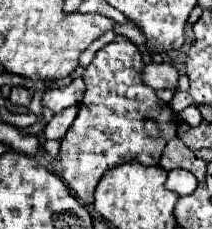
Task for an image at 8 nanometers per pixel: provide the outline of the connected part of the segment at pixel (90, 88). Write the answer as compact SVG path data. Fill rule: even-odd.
M117 35L108 45L110 47L96 53L86 68L82 77L85 92L78 105L79 113L70 125L68 133L62 137L60 153L56 155L56 163L52 163L52 171L60 179L64 179L68 189L84 205L90 205L94 201L94 189L108 169L128 161L136 161L142 165L158 165L164 143L172 139L172 135L176 135L172 109L166 103L162 103L150 87L144 87L140 79L140 67L144 63L136 45L121 35ZM144 117L146 121L152 119L154 123L158 123L160 133L156 139L152 139L146 133Z

